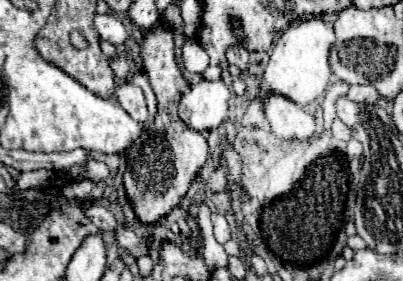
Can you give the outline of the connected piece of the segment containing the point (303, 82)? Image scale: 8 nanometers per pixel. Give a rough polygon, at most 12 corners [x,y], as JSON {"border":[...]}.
{"border":[[322,18],[290,24],[256,98],[320,100],[336,34]]}

